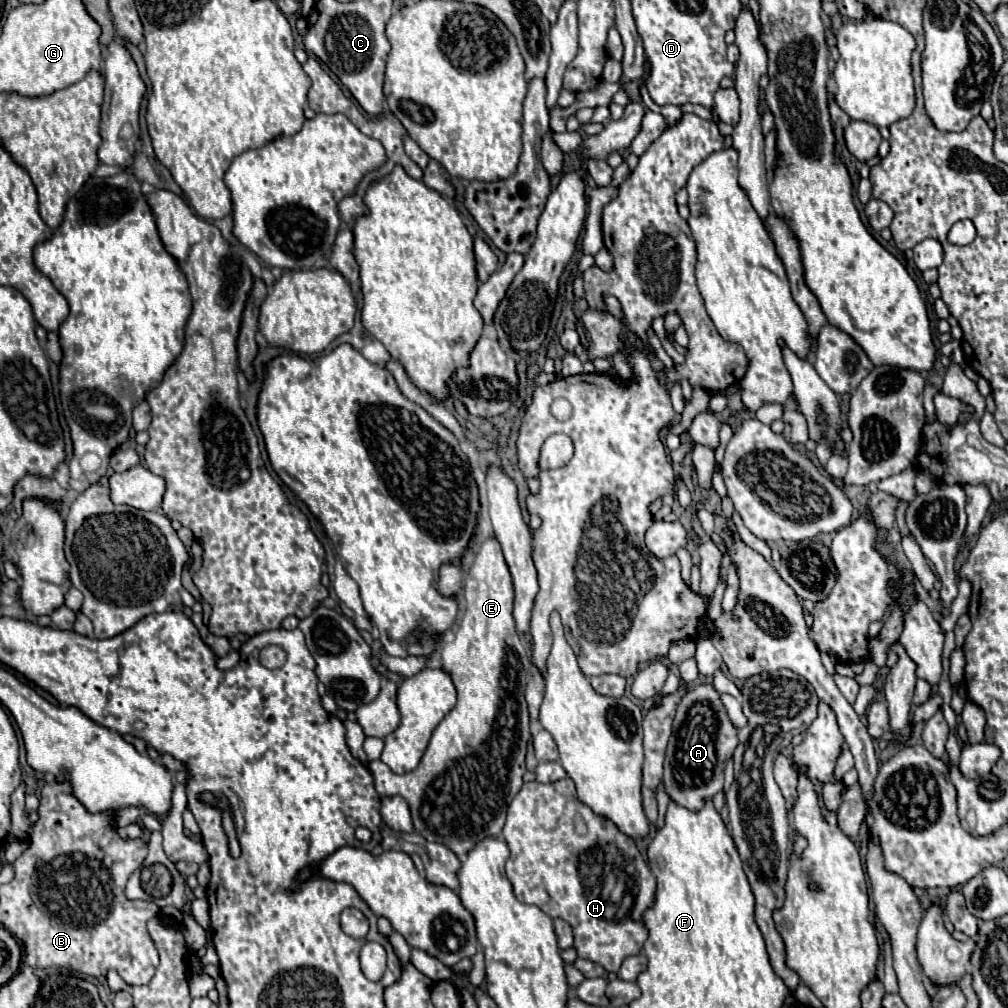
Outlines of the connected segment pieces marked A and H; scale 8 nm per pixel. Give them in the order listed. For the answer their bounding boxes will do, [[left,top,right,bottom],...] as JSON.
[[664,684,738,812],[502,778,656,972]]

